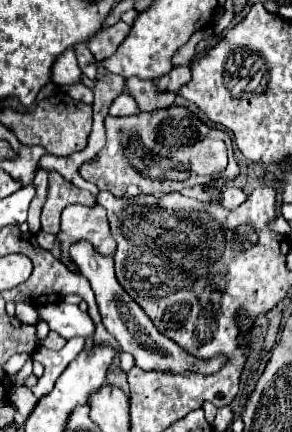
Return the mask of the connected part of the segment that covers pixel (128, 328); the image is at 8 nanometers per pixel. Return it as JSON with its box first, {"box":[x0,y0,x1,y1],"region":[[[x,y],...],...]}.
{"box":[70,244,228,376],"region":[[[74,244],[70,248],[70,254],[72,254],[72,260],[78,264],[80,272],[92,284],[92,290],[96,294],[96,302],[98,302],[98,308],[100,308],[102,322],[104,322],[106,330],[118,340],[122,352],[130,352],[136,358],[138,368],[174,372],[174,374],[188,376],[188,374],[194,374],[194,372],[216,374],[224,364],[228,364],[226,356],[214,356],[210,360],[190,356],[190,352],[186,352],[180,344],[176,344],[168,336],[160,334],[154,328],[154,322],[150,318],[146,318],[146,312],[142,312],[142,308],[138,308],[138,304],[118,284],[118,280],[114,276],[114,258],[112,256],[98,254],[90,244]]]}

